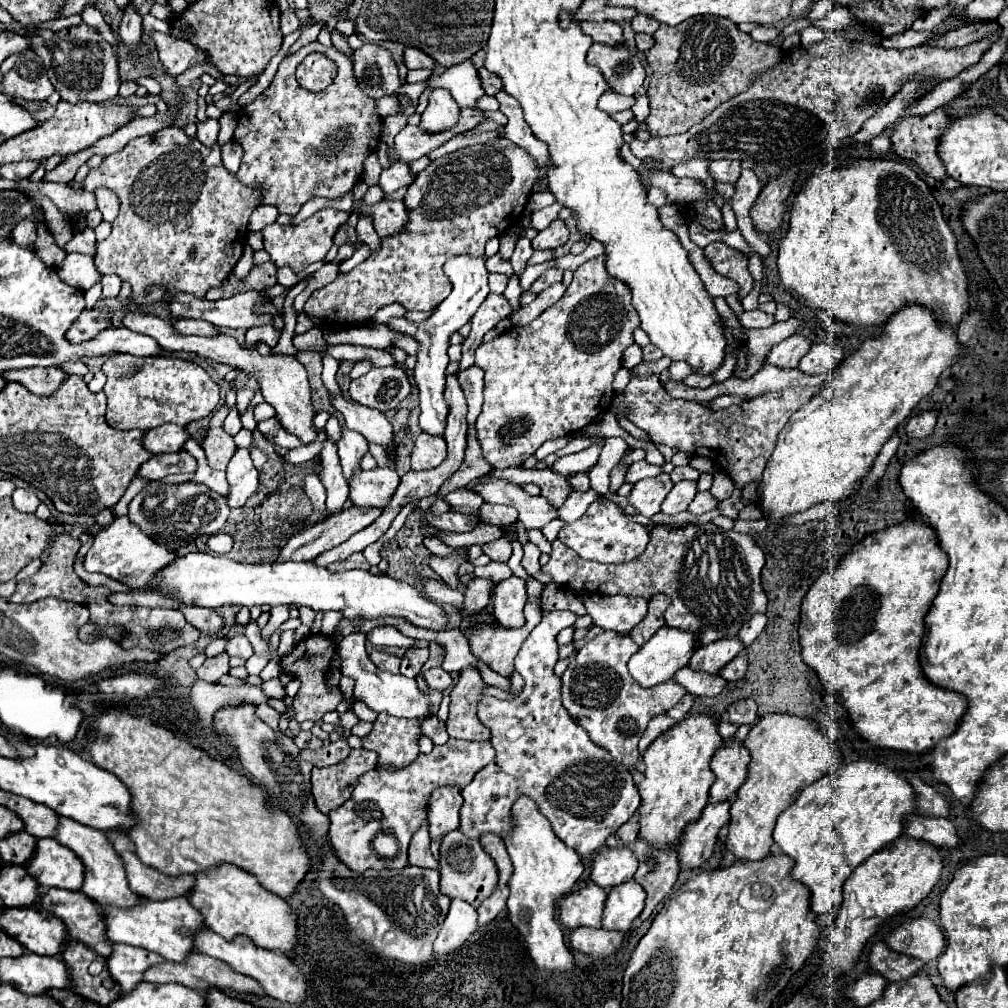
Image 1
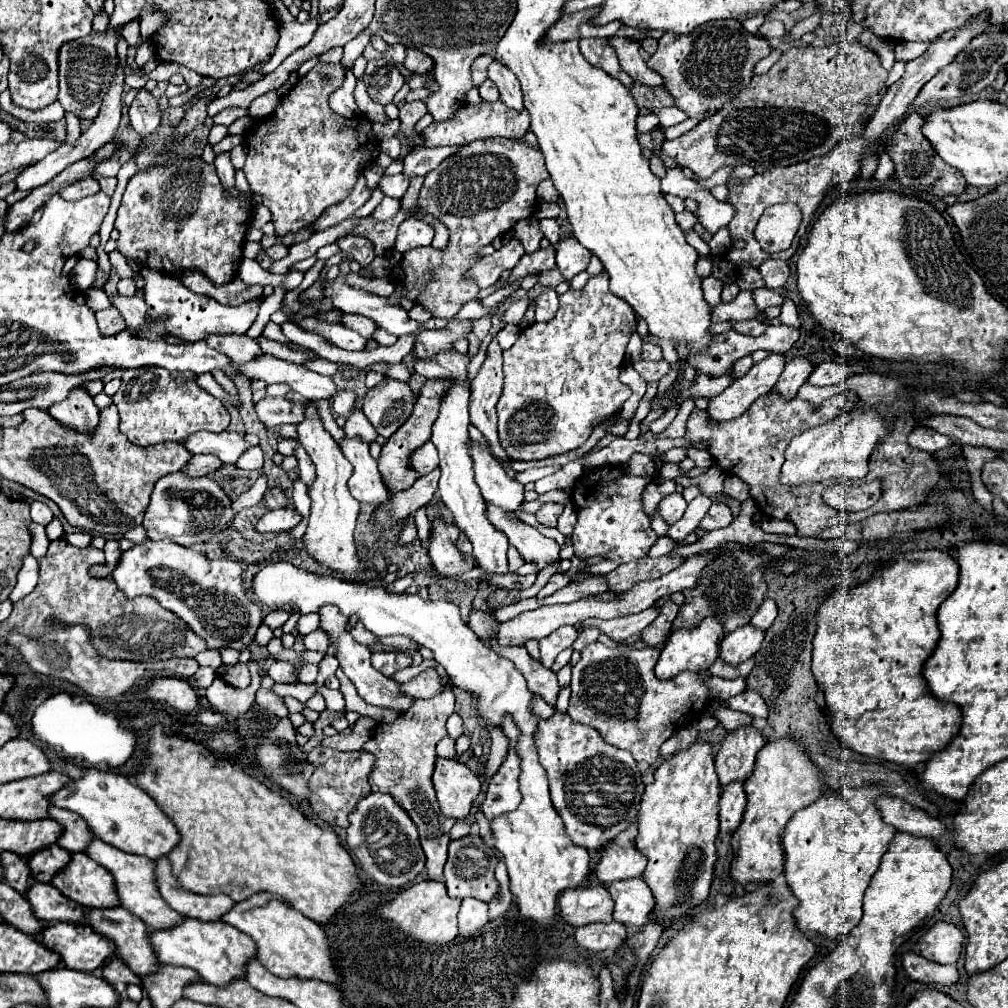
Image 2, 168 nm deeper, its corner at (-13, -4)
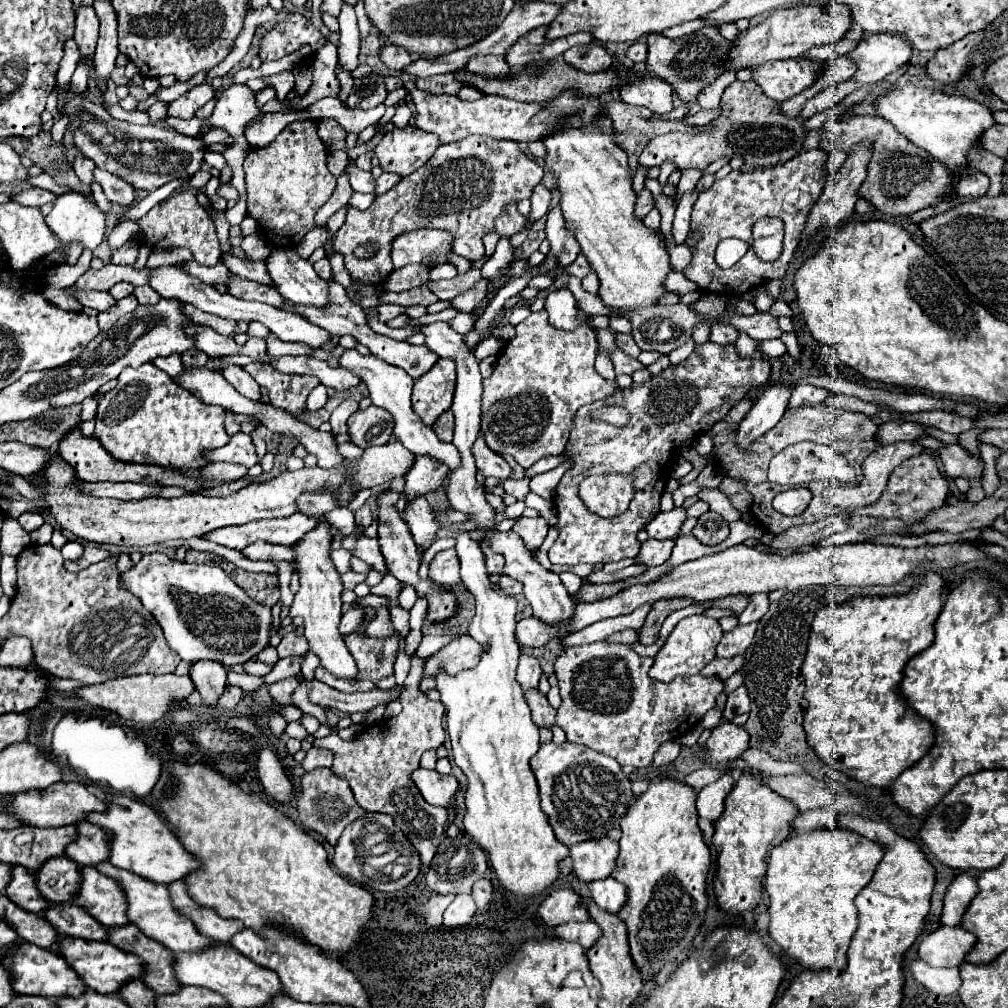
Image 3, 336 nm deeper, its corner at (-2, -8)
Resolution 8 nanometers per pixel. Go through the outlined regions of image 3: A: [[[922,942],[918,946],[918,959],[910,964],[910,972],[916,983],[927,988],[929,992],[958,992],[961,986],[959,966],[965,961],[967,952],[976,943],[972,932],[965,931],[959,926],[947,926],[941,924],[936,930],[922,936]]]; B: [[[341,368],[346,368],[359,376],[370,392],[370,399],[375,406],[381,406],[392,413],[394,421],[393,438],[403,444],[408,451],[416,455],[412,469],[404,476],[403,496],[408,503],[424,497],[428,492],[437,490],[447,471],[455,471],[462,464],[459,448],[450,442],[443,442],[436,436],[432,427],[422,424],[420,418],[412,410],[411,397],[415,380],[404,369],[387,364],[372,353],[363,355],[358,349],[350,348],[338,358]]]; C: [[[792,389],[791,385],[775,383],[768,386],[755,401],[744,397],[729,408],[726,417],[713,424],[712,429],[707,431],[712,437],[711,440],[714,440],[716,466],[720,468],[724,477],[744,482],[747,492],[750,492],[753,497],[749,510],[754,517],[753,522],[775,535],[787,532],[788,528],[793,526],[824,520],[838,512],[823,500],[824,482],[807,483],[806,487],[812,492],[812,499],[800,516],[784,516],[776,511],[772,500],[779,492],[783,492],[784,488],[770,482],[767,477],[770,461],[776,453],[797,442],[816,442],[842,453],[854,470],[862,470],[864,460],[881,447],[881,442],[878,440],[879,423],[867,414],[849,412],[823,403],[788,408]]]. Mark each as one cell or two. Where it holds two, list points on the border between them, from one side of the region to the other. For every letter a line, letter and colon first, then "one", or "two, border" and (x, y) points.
A: two, border (918, 959), (934, 967), (956, 966), (958, 968)
B: two, border (416, 455), (434, 458), (448, 469)
C: two, border (755, 401), (738, 427), (736, 442), (741, 446), (746, 446), (768, 431), (787, 407)

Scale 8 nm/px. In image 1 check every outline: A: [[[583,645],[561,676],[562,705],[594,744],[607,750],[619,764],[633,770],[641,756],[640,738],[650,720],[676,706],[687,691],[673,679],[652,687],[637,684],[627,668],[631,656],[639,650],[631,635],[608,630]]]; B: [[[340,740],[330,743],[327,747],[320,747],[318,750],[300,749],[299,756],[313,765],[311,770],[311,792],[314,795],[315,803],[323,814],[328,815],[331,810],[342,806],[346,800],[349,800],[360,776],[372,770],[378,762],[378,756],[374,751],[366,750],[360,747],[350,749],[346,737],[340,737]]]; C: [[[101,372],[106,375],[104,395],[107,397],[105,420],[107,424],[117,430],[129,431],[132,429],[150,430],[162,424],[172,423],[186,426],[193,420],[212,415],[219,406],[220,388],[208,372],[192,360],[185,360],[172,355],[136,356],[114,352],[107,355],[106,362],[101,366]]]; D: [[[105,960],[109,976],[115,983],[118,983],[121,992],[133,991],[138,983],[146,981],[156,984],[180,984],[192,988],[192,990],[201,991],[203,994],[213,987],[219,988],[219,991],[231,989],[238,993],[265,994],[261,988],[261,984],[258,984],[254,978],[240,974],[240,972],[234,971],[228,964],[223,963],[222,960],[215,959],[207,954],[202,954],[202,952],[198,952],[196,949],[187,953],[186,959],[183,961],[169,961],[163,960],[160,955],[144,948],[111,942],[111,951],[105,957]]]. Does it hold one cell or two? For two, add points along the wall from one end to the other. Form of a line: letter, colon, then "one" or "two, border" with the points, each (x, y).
A: one
B: two, border (351, 750), (347, 756), (336, 763), (313, 767)
C: one
D: two, border (163, 962), (150, 966), (142, 975), (143, 980)

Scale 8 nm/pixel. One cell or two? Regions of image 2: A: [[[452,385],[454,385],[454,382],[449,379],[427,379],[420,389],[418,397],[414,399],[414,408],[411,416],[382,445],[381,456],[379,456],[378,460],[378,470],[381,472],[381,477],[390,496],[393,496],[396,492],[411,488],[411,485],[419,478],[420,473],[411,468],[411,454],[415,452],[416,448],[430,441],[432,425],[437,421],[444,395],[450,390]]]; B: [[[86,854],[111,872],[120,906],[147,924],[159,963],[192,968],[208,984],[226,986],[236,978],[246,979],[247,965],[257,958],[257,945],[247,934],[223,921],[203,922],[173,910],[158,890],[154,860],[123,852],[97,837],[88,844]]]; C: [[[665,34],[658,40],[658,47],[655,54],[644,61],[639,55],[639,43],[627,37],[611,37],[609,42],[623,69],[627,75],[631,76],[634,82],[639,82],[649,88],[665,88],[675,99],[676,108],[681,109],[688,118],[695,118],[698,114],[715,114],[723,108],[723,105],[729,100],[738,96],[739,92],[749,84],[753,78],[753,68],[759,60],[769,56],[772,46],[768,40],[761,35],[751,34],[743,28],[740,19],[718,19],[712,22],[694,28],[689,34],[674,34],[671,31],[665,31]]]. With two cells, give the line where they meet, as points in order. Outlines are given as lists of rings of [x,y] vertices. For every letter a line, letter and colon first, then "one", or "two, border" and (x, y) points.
A: one
B: two, border (184, 917), (172, 927), (151, 931)
C: two, border (646, 61), (663, 78), (664, 87)

